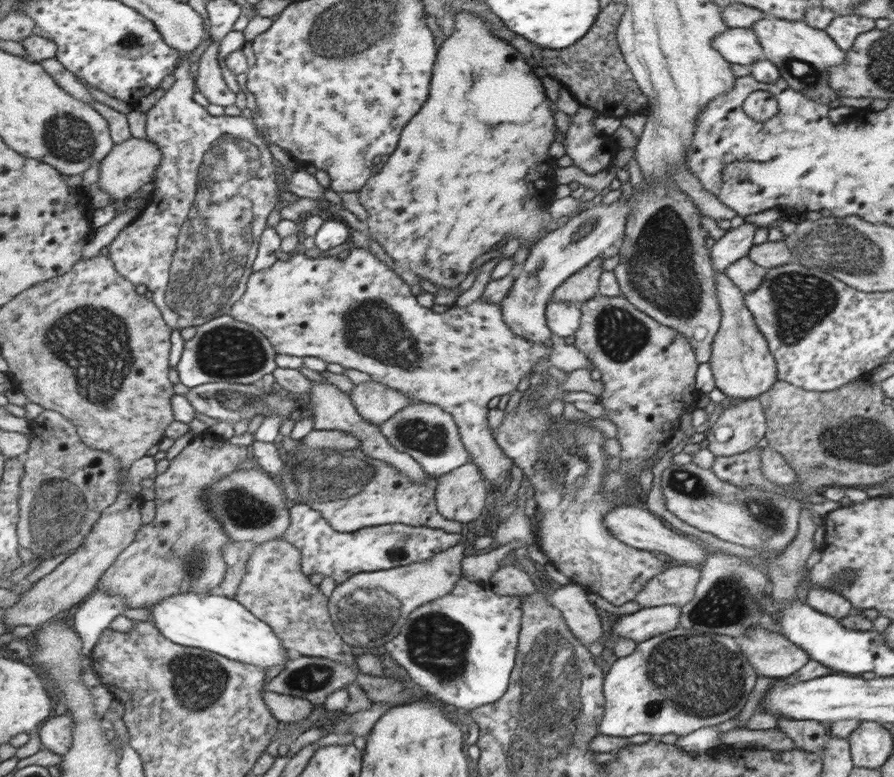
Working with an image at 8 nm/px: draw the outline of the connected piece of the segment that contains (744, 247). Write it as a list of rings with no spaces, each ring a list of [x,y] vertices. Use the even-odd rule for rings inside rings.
[[[742,223],[726,233],[711,246],[711,266],[715,272],[724,273],[739,258],[746,257],[752,246],[753,232],[758,228],[753,223]]]

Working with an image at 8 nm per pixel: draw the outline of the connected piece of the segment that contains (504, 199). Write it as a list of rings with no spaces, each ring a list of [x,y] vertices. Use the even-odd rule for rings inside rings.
[[[459,11],[452,18],[452,30],[441,42],[439,62],[434,63],[435,82],[430,82],[431,98],[427,99],[427,106],[421,106],[419,114],[415,114],[415,118],[411,118],[411,126],[407,126],[407,130],[402,130],[395,151],[389,155],[375,177],[372,177],[362,187],[362,190],[358,191],[358,201],[367,213],[366,231],[368,236],[377,242],[388,257],[393,256],[393,261],[396,264],[406,264],[406,268],[433,285],[451,288],[459,286],[459,283],[467,278],[471,267],[479,267],[481,261],[492,256],[491,251],[495,252],[495,246],[499,246],[499,242],[515,242],[517,239],[520,246],[533,246],[537,239],[541,240],[543,236],[556,229],[556,218],[551,218],[549,206],[551,206],[551,202],[555,202],[555,190],[559,190],[559,158],[555,158],[555,154],[551,154],[551,150],[555,150],[555,142],[559,143],[559,128],[555,128],[555,120],[551,116],[551,102],[543,92],[541,78],[531,71],[532,66],[519,54],[516,48],[495,38],[495,35],[490,33],[485,21],[473,12]],[[395,240],[401,240],[403,244],[399,244],[401,248],[393,248],[393,252],[391,252],[391,246],[393,246],[391,242],[395,242]]]

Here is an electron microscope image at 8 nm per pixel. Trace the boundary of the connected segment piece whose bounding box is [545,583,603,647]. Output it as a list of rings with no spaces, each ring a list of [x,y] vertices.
[[[569,585],[571,588],[557,588],[551,593],[546,593],[545,598],[551,606],[555,606],[555,610],[559,610],[562,618],[566,619],[571,634],[578,638],[578,642],[588,647],[601,638],[601,622],[597,618],[595,608],[587,604],[587,594],[579,585]]]

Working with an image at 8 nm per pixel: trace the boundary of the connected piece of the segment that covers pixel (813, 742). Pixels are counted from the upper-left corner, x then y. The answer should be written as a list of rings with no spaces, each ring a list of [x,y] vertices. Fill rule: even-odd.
[[[777,718],[776,729],[785,733],[797,749],[810,753],[819,751],[828,740],[827,725],[816,721]]]

